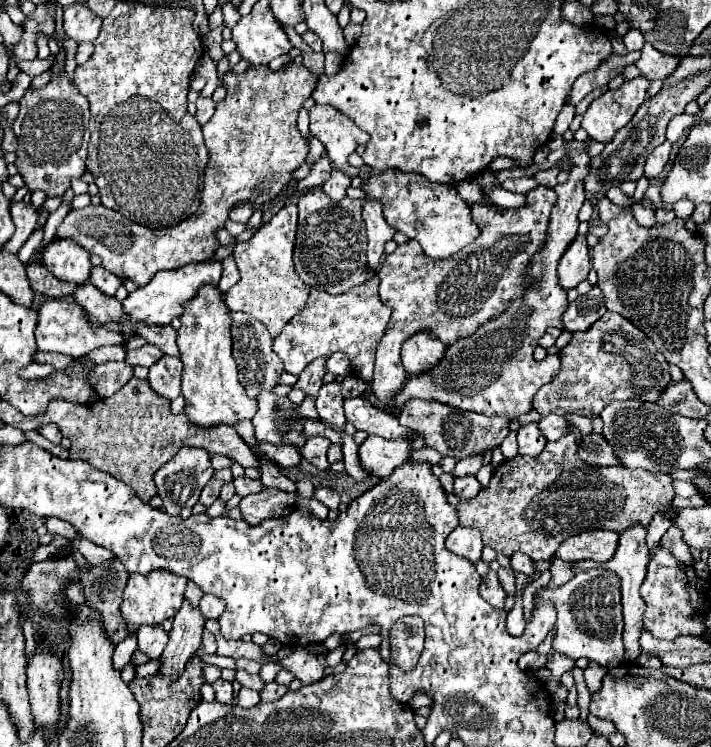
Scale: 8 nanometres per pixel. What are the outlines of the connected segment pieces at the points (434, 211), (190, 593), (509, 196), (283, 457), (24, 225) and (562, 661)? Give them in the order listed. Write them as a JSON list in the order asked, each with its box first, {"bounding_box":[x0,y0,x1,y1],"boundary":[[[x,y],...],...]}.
[{"bounding_box":[360,170,480,258],"boundary":[[[388,170],[370,176],[360,188],[366,192],[366,200],[380,200],[386,222],[408,238],[418,240],[430,258],[448,258],[448,254],[458,252],[480,236],[480,226],[472,220],[470,204],[460,198],[454,186],[428,182],[428,178],[414,172],[406,174],[400,170]]]},{"bounding_box":[184,580,204,606],"boundary":[[[190,580],[190,582],[188,582],[188,588],[186,588],[186,594],[184,594],[184,596],[186,596],[186,600],[188,600],[192,606],[198,606],[200,598],[204,596],[204,592],[202,592],[202,590],[200,590],[200,588],[198,588],[198,586],[196,586],[196,584]]]},{"bounding_box":[484,186,526,208],"boundary":[[[494,186],[494,188],[484,188],[486,196],[498,204],[500,208],[520,208],[524,202],[526,202],[526,196],[524,194],[514,194],[514,192],[508,192],[504,190],[502,186]]]},{"bounding_box":[258,442,302,470],"boundary":[[[260,442],[258,444],[262,448],[262,452],[272,460],[276,462],[280,468],[284,470],[290,470],[290,468],[296,468],[300,466],[302,458],[300,458],[300,452],[298,448],[294,446],[270,446],[268,442]]]},{"bounding_box":[6,200,38,254],"boundary":[[[24,200],[22,202],[12,202],[10,210],[12,210],[12,220],[16,224],[16,232],[14,232],[12,240],[6,244],[6,250],[16,254],[24,246],[28,236],[34,232],[34,228],[36,228],[38,210],[32,204],[26,204]]]},{"bounding_box":[546,654,574,680],"boundary":[[[552,654],[550,658],[548,658],[548,664],[546,664],[548,668],[550,668],[550,672],[552,672],[552,676],[558,680],[564,672],[568,672],[572,666],[574,666],[574,660],[570,660],[570,658],[564,658],[562,654]]]}]

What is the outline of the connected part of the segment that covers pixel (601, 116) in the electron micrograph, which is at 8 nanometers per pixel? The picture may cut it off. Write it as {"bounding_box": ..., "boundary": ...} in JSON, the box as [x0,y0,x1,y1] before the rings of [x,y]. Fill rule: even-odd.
{"bounding_box":[582,78,650,144],"boundary":[[[634,78],[624,82],[618,90],[608,90],[596,98],[582,116],[582,128],[596,142],[608,144],[614,134],[624,128],[640,104],[646,100],[650,80]]]}

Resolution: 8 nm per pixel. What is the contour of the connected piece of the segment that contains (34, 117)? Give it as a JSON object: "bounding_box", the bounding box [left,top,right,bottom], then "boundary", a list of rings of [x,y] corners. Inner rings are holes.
{"bounding_box":[12,72,88,196],"boundary":[[[66,72],[54,76],[44,88],[32,90],[28,88],[26,94],[20,98],[20,112],[16,116],[16,122],[12,124],[14,132],[18,134],[18,150],[16,150],[16,166],[20,170],[20,176],[24,178],[26,186],[30,190],[44,190],[48,196],[62,196],[70,188],[72,178],[80,178],[86,172],[86,156],[88,156],[88,98],[84,98],[72,80],[66,76]]]}

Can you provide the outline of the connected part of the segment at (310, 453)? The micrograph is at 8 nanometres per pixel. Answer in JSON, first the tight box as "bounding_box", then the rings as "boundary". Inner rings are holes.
{"bounding_box":[300,436,330,470],"boundary":[[[314,436],[314,438],[308,438],[306,440],[306,444],[304,444],[304,448],[300,452],[302,452],[304,460],[308,460],[310,464],[314,464],[320,470],[326,470],[326,468],[330,468],[328,460],[326,460],[328,446],[330,446],[330,440],[328,438]]]}

